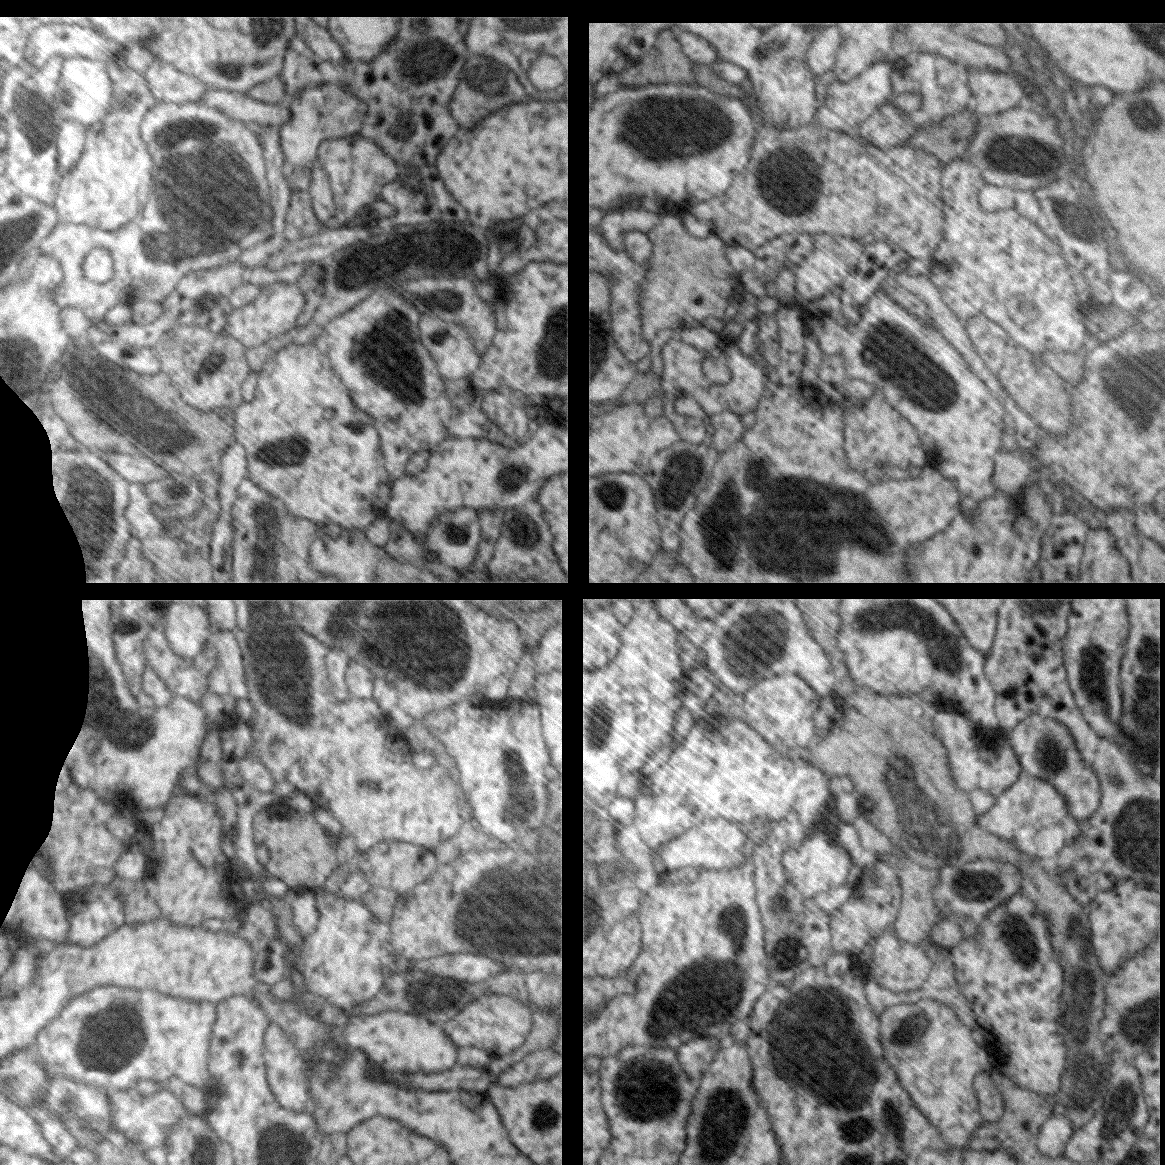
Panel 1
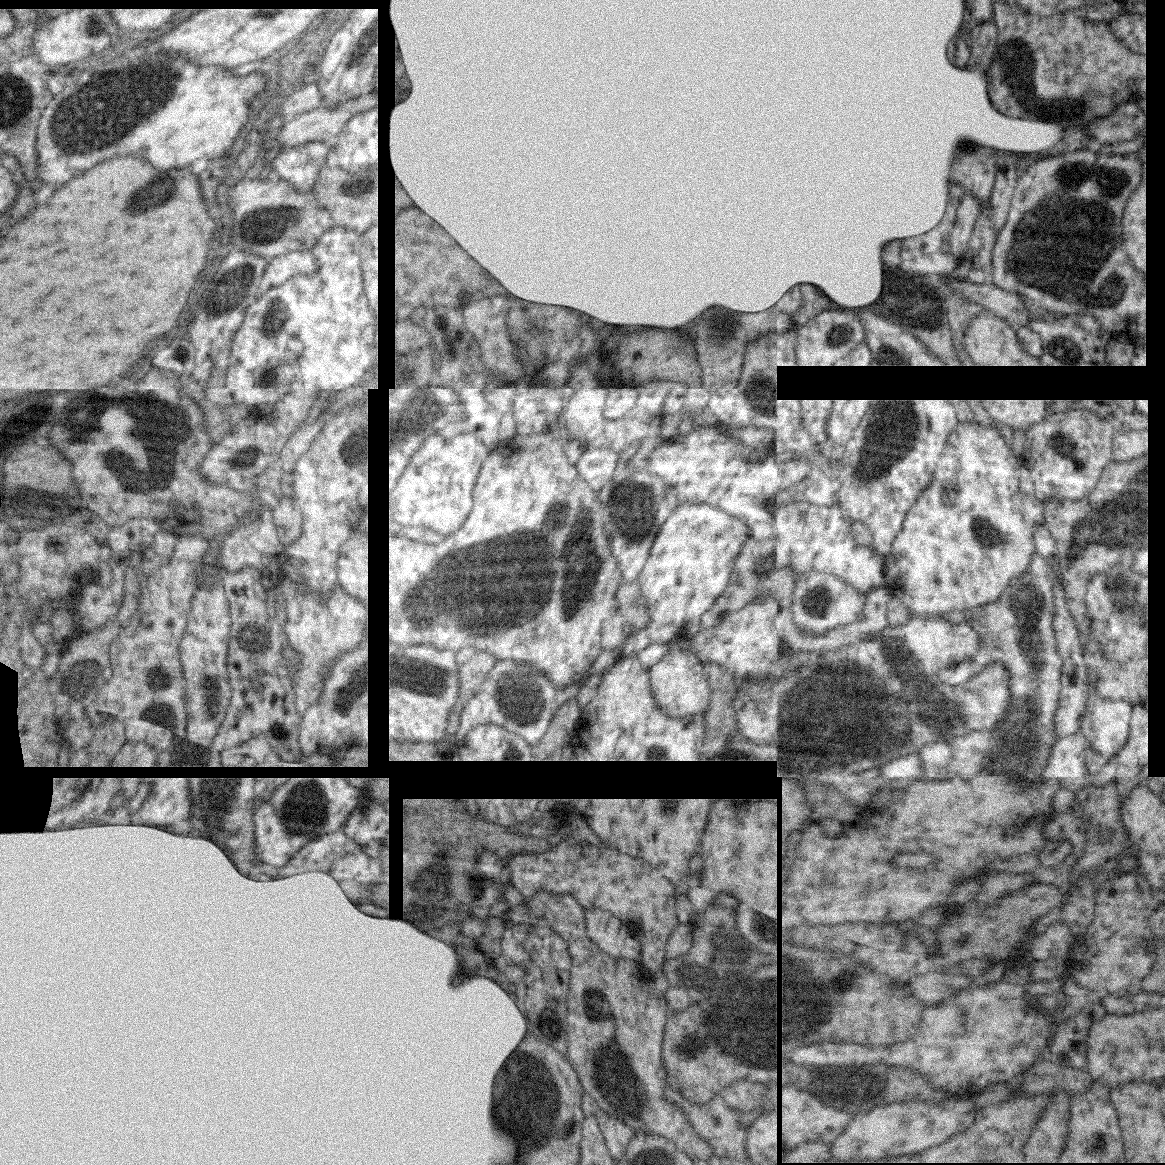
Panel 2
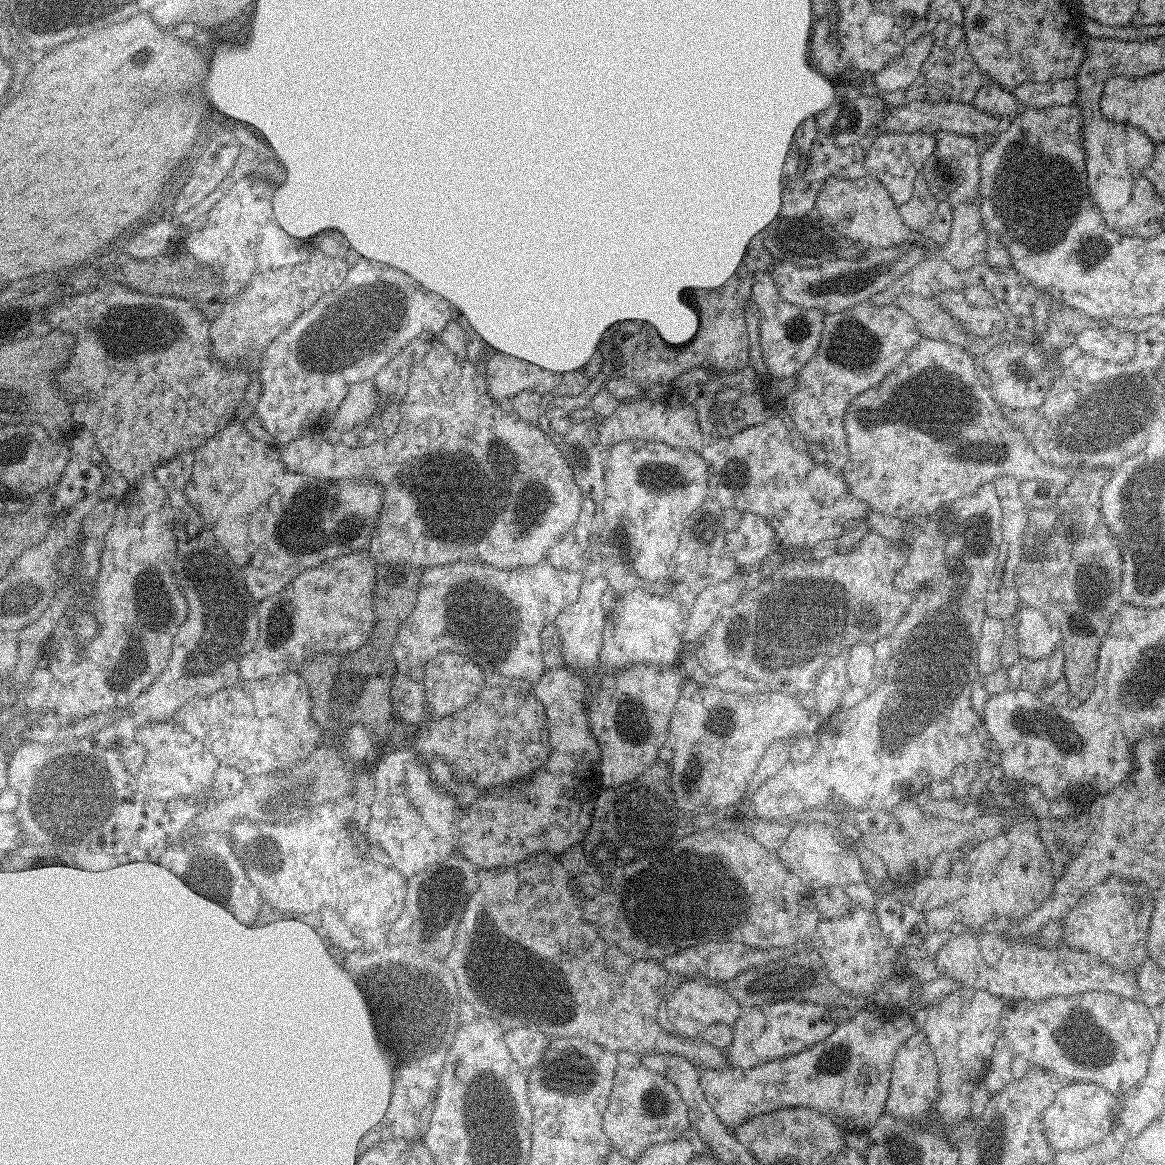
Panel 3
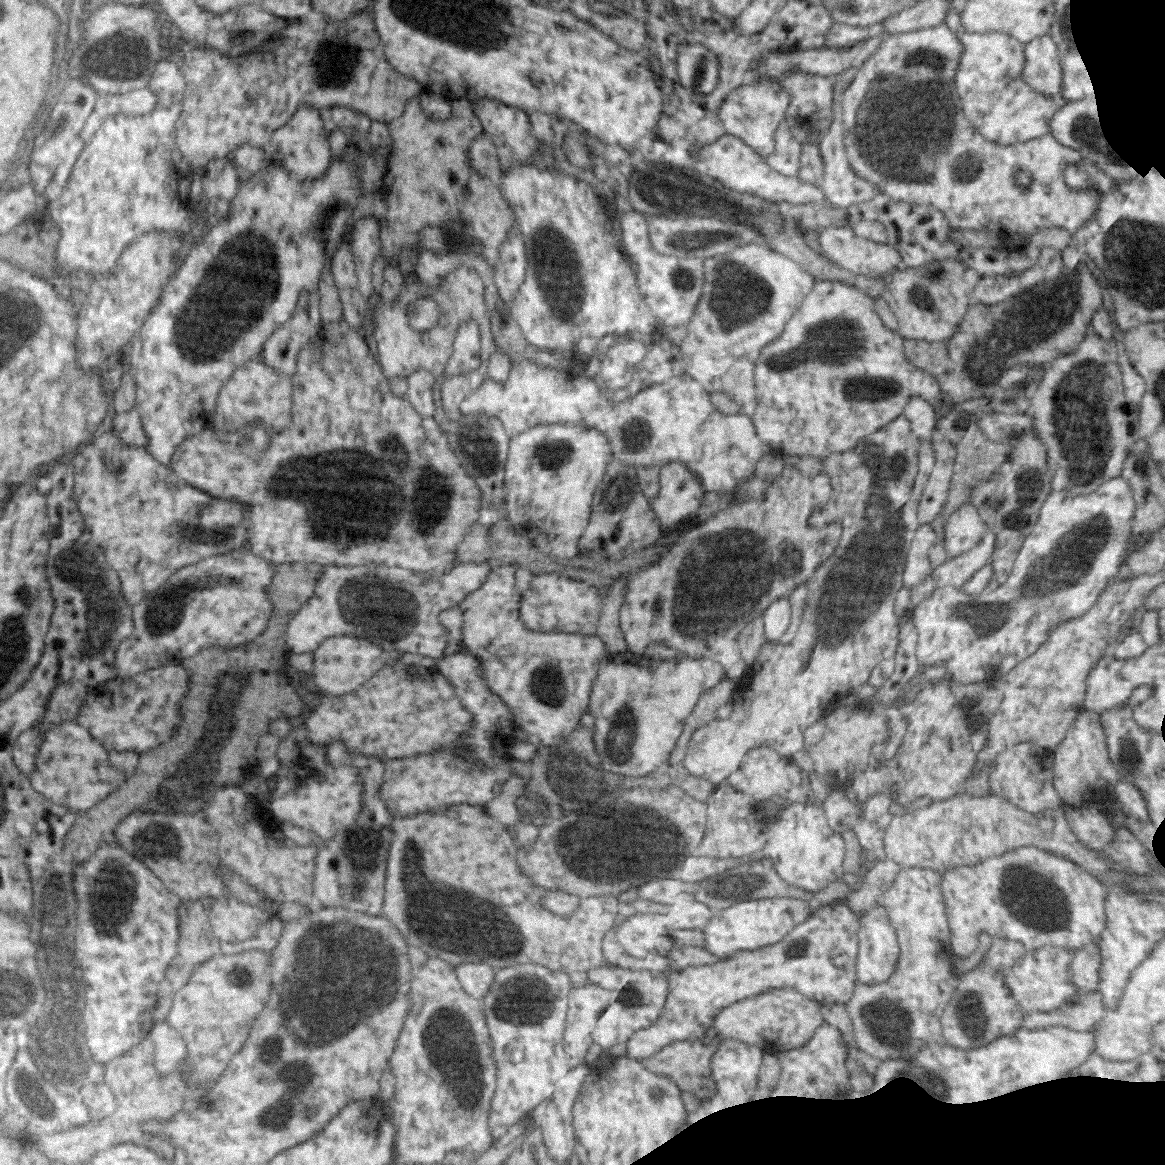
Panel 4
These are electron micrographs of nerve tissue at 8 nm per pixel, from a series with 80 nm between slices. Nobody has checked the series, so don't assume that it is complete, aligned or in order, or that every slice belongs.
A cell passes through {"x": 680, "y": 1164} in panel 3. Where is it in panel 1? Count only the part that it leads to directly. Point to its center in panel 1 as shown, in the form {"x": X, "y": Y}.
{"x": 465, "y": 1123}

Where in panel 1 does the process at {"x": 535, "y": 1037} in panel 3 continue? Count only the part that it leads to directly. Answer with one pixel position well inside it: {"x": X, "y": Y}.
{"x": 695, "y": 1055}

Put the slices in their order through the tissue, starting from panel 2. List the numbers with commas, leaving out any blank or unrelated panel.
2, 1, 4, 3

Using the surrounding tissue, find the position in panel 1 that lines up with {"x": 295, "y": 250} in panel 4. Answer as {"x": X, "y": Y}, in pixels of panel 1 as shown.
{"x": 838, "y": 331}

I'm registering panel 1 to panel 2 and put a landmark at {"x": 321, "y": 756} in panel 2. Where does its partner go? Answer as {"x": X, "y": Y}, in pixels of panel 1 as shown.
{"x": 962, "y": 714}

